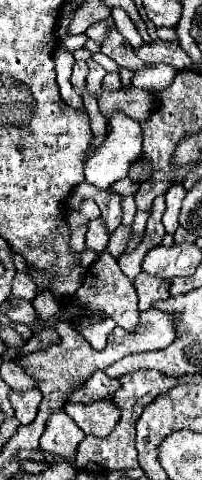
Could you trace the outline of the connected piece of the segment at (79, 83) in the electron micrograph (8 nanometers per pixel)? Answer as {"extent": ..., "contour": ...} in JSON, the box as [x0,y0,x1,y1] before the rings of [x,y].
{"extent":[71,62,87,94],"contour":[[[75,62],[73,74],[71,74],[71,84],[77,88],[77,94],[83,94],[85,90],[85,76],[87,76],[87,62]]]}

